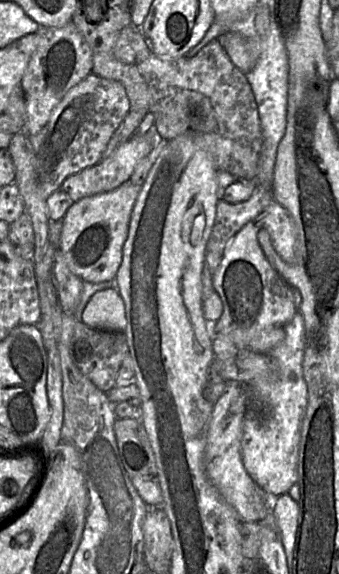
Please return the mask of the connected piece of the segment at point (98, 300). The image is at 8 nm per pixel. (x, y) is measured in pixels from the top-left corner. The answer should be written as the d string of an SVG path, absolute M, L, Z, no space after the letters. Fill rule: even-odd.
M116 288L96 292L86 305L82 321L87 326L113 332L124 332L127 326L123 298Z

